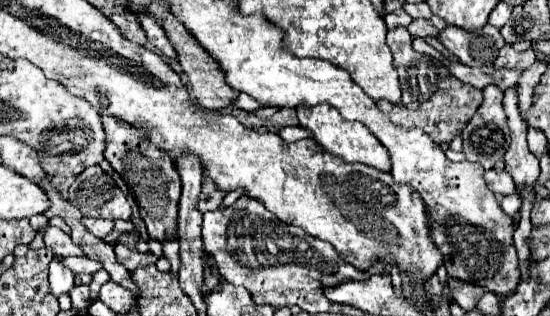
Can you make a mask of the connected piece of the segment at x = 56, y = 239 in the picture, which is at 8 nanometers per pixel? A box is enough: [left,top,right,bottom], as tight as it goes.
[44,226,82,256]

